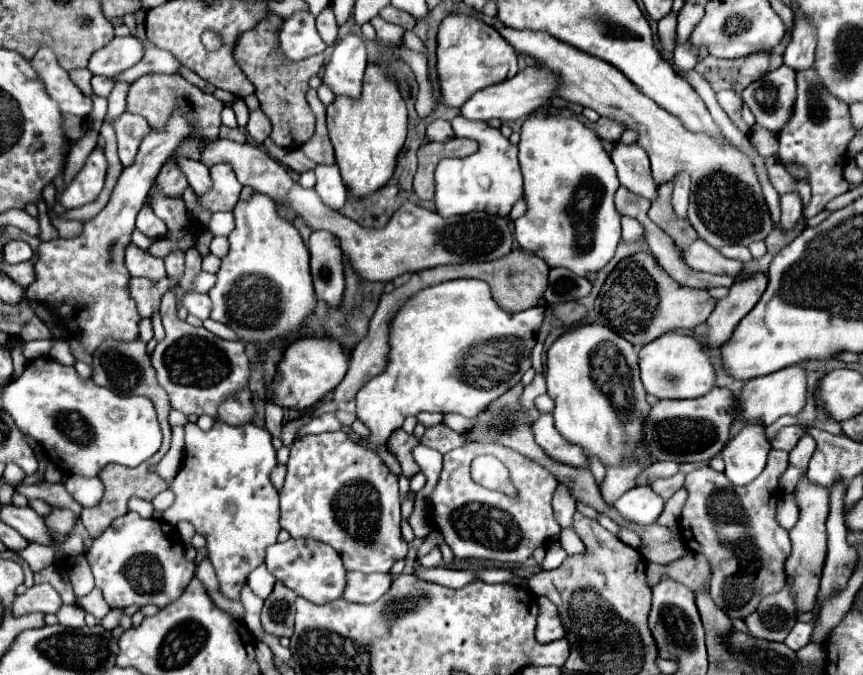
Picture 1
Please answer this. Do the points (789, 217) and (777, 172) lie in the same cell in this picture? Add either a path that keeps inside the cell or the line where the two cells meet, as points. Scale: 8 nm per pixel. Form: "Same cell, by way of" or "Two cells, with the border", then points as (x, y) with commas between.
Two cells, with the border (780, 195), (784, 195), (787, 193), (797, 194), (798, 198), (800, 198), (800, 200), (803, 202), (804, 206)

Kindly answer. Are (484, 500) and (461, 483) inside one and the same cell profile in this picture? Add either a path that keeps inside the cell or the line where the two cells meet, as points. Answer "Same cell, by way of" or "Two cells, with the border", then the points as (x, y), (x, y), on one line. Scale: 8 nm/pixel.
Same cell, by way of (473, 494)

